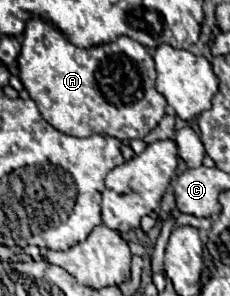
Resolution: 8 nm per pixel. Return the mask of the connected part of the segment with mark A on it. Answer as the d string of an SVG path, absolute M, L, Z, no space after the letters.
M32 18L24 30L18 66L20 80L42 118L70 136L100 134L122 142L144 138L166 114L166 98L154 86L154 60L142 44L128 36L94 48L78 48L52 24Z

